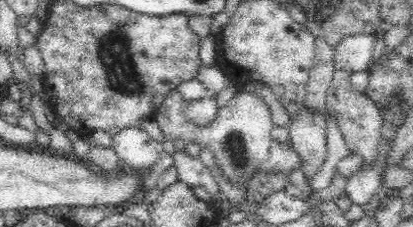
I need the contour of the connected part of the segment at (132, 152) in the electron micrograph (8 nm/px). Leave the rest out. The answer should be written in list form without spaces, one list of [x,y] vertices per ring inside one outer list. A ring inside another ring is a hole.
[[[126,127],[113,138],[111,146],[122,162],[133,170],[145,170],[158,162],[162,154],[162,141],[154,140],[146,127]]]

